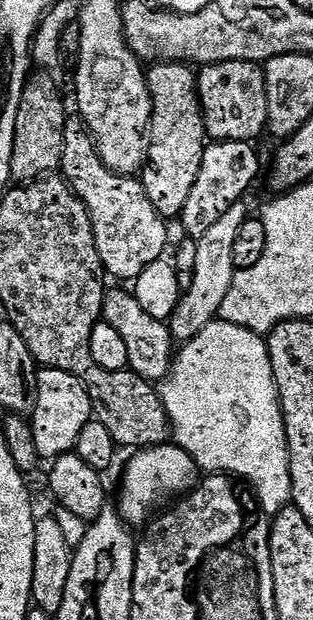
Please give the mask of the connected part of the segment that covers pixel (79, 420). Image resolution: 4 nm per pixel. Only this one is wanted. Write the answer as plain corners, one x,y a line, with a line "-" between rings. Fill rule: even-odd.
40,369
37,380
37,404
35,411
29,415
32,428
33,443
36,445
40,459
54,460
63,454
74,451
77,436
81,436
81,428
92,421
89,392
83,381
69,372

